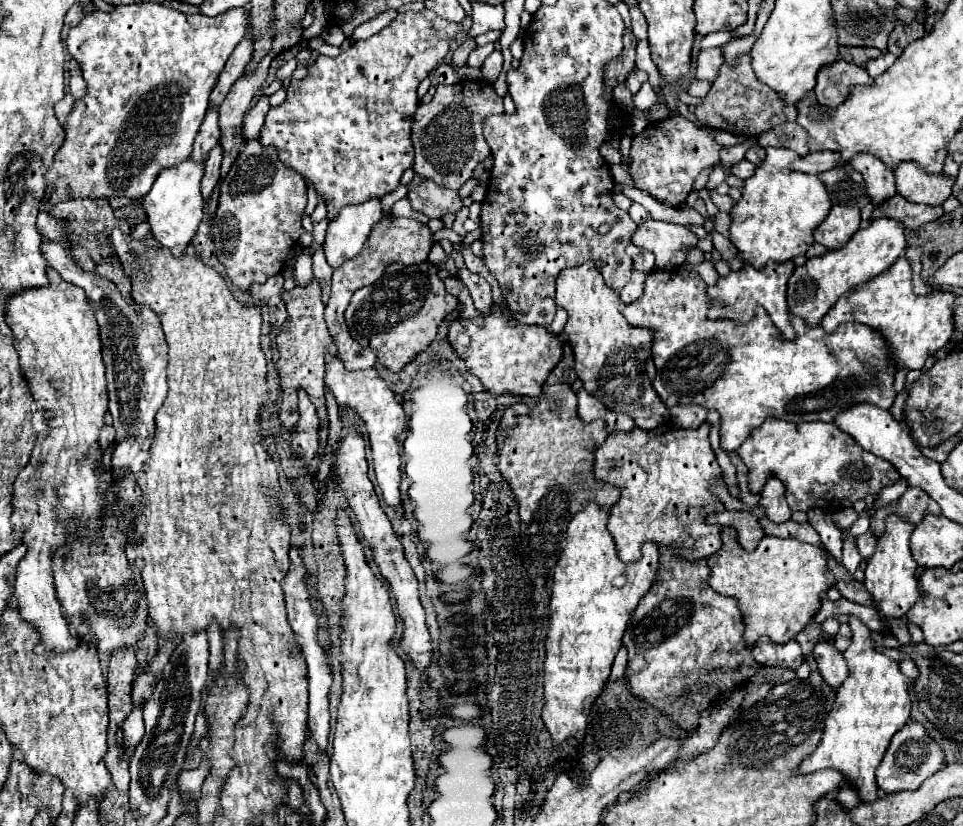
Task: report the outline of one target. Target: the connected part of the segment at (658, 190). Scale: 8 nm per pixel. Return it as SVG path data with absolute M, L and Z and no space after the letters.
M683 115L667 117L663 121L651 121L651 125L645 129L645 133L639 133L633 137L631 143L631 169L629 175L637 189L649 193L653 199L665 203L667 207L679 209L691 187L695 177L713 165L719 163L719 151L721 145L715 143L715 139L701 131L695 123L685 119Z

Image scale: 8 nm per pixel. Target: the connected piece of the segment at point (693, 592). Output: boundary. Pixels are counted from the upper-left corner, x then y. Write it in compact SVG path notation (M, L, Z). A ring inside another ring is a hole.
M661 549L655 581L651 589L641 597L633 613L633 621L623 635L623 645L629 653L625 671L625 683L629 687L629 693L659 709L661 715L675 721L675 725L683 731L693 731L693 727L697 727L697 717L705 707L713 705L713 699L717 699L717 695L723 695L733 687L745 685L759 671L759 665L751 659L751 647L745 647L743 643L745 625L735 599L715 593L707 585L707 579L707 559L689 563L685 559L679 559L671 549ZM667 599L679 605L659 605ZM719 669L723 673L715 675L713 671Z

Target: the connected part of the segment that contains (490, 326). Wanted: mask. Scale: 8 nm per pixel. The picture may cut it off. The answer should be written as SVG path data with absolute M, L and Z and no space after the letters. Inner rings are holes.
M493 307L493 311L485 317L485 327L477 327L473 321L459 317L451 323L447 339L459 359L465 361L465 371L475 375L491 395L537 397L545 379L563 355L559 337L549 335L545 327L521 325L511 315L503 317L499 307Z

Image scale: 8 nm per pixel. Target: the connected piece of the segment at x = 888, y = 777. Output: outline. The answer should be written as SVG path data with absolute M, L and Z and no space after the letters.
M909 721L901 731L897 731L891 739L891 745L883 757L883 761L879 763L875 775L877 775L877 785L879 789L883 789L885 793L897 793L897 791L913 791L917 787L921 787L921 783L935 775L941 767L945 765L943 761L943 751L941 747L927 735L927 731L923 729L921 723L917 721Z

